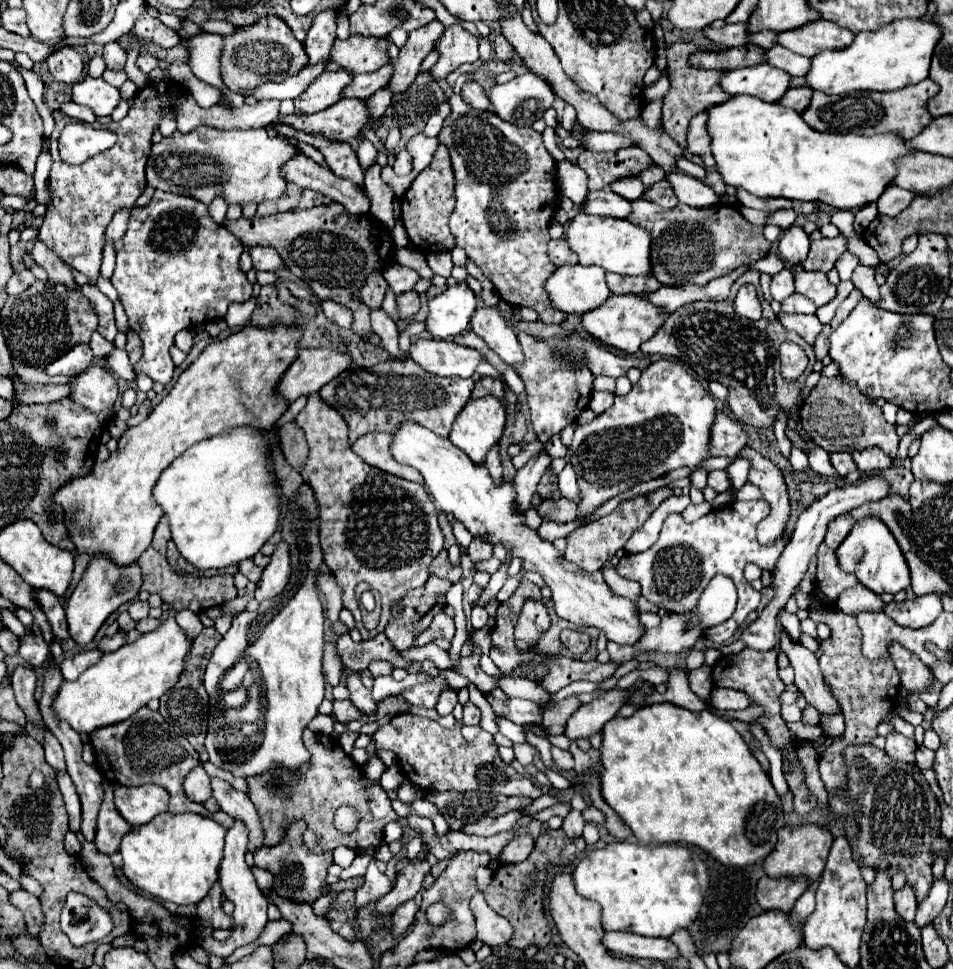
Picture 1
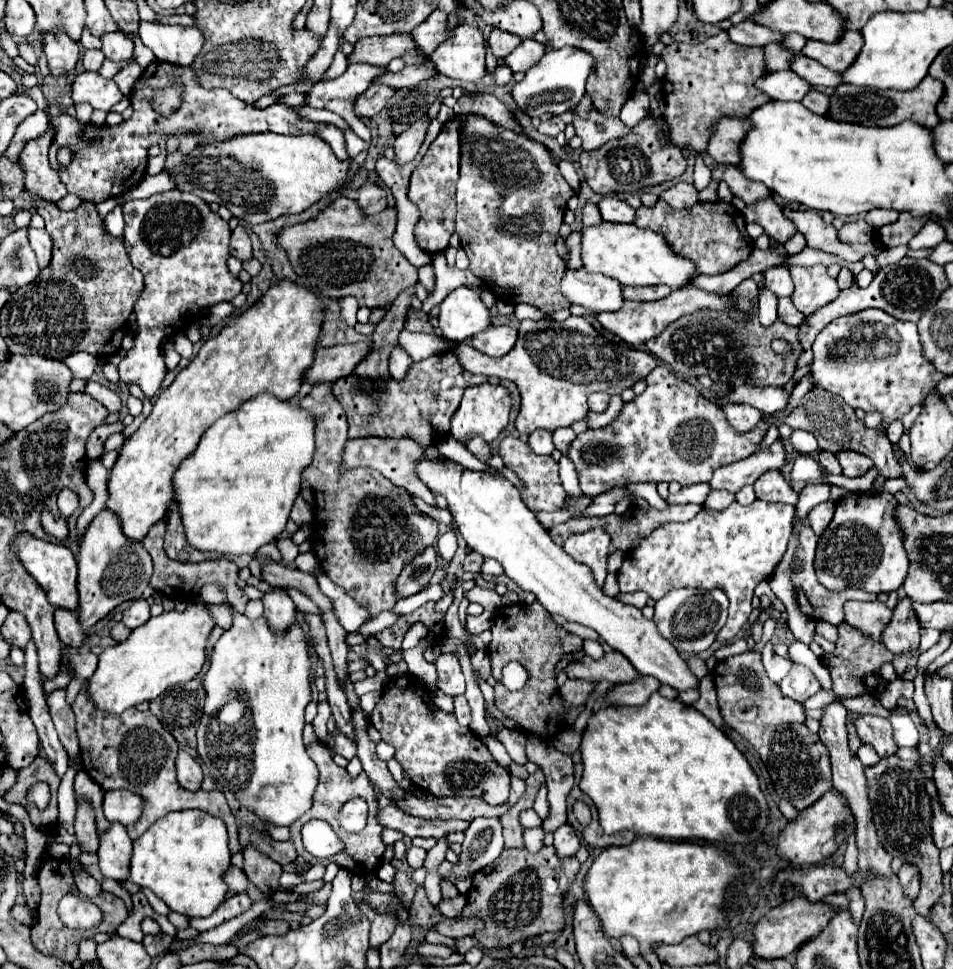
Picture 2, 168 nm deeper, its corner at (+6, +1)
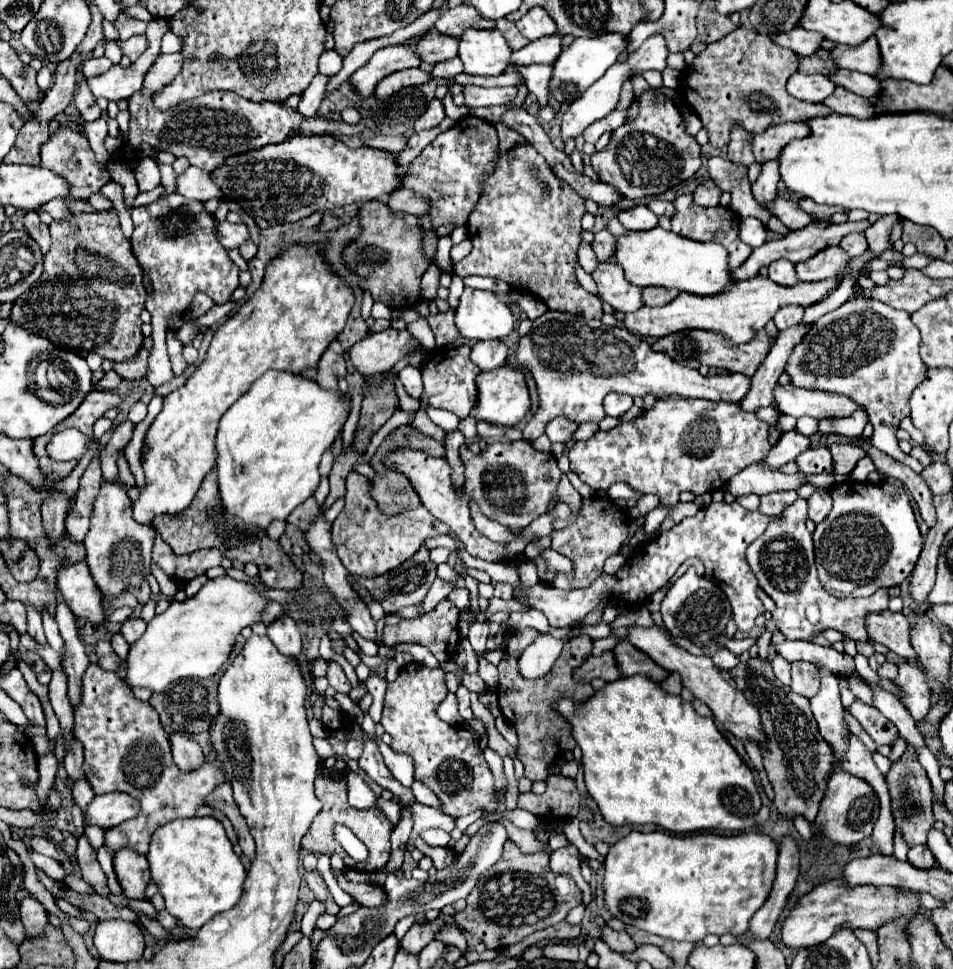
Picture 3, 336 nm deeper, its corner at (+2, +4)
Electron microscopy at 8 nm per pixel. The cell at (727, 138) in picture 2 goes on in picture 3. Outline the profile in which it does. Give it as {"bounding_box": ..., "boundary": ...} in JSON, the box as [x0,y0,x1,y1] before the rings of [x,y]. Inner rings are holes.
{"bounding_box":[752,122,810,164],"boundary":[[[788,122],[788,124],[770,126],[764,134],[756,134],[752,138],[754,158],[760,164],[766,160],[776,160],[780,158],[780,152],[786,148],[788,142],[796,138],[804,138],[808,134],[810,134],[810,128],[804,122]]]}

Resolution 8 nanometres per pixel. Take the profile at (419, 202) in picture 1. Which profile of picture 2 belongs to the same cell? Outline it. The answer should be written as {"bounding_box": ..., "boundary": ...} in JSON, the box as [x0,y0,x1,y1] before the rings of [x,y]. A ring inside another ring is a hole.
{"bounding_box":[408,117,460,255],"boundary":[[[454,117],[442,125],[440,135],[432,141],[428,153],[422,163],[414,169],[408,187],[408,199],[418,207],[420,219],[416,223],[414,235],[416,243],[422,251],[434,255],[442,253],[448,247],[448,241],[454,233],[454,217],[456,217],[456,181],[458,181],[458,163],[460,163],[460,147],[458,147],[458,127],[460,119]]]}

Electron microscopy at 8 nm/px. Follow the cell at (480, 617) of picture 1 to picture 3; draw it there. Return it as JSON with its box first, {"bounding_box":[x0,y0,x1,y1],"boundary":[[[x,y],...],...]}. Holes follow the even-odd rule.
{"bounding_box":[468,622,488,656],"boundary":[[[474,622],[470,626],[470,632],[468,632],[468,640],[476,652],[476,656],[482,656],[484,650],[486,650],[486,640],[488,640],[488,624],[480,624],[480,622]]]}

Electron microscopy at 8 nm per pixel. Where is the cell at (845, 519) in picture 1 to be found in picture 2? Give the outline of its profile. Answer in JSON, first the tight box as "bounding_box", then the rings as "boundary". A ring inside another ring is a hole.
{"bounding_box":[808,501,836,537],"boundary":[[[826,501],[826,503],[816,505],[816,507],[808,513],[808,521],[810,521],[810,527],[812,527],[812,531],[816,533],[816,537],[820,537],[822,531],[826,531],[828,523],[832,521],[834,509],[836,509],[836,505],[834,505],[832,501]]]}

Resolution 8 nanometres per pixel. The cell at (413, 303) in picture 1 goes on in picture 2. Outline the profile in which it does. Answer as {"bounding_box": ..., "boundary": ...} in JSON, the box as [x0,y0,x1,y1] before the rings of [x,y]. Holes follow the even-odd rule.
{"bounding_box":[404,309,432,333],"boundary":[[[408,309],[408,315],[406,315],[406,323],[404,323],[404,329],[410,331],[410,333],[418,333],[418,331],[432,331],[432,327],[428,327],[430,321],[428,321],[428,315],[424,311],[414,311],[414,309]]]}

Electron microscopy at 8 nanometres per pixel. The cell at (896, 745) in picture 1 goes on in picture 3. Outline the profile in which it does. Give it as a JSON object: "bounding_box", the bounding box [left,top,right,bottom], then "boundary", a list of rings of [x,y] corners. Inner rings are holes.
{"bounding_box":[846,700,896,746],"boundary":[[[854,700],[852,706],[846,708],[860,724],[862,728],[870,734],[870,738],[882,746],[882,744],[890,744],[894,738],[896,738],[896,726],[892,726],[890,720],[886,720],[884,716],[880,716],[880,712],[876,712],[874,706],[868,706],[864,704],[862,700]]]}

